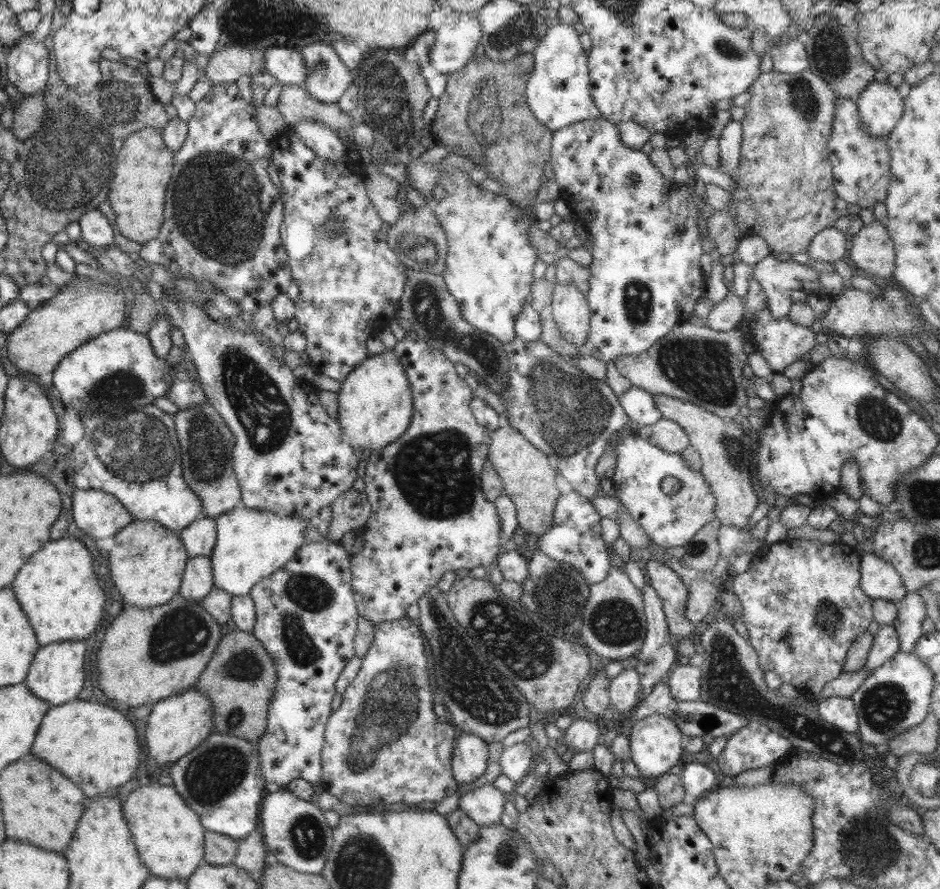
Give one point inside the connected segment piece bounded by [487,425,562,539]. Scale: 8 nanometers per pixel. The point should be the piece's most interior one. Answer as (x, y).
(528, 477)

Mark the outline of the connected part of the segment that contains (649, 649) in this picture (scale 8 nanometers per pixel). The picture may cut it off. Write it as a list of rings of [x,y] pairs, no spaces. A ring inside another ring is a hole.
[[[647,579],[644,587],[644,595],[642,596],[643,603],[645,604],[644,613],[647,619],[647,633],[638,653],[637,664],[635,664],[636,672],[638,672],[640,677],[641,698],[648,696],[652,692],[655,684],[665,680],[669,671],[680,661],[678,650],[675,650],[674,646],[670,644],[672,642],[672,636],[670,636],[671,632],[667,626],[661,598],[658,596],[656,590],[651,587]]]

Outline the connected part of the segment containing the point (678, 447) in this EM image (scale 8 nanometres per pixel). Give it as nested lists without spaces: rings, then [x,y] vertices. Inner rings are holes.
[[[664,417],[650,426],[641,426],[636,434],[664,452],[681,453],[689,445],[688,433],[677,422]]]

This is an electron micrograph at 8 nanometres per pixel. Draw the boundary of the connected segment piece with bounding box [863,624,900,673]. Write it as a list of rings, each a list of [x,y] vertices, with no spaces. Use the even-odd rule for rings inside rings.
[[[894,624],[880,626],[863,668],[867,672],[874,672],[887,660],[890,660],[899,651],[899,648],[898,633]]]

